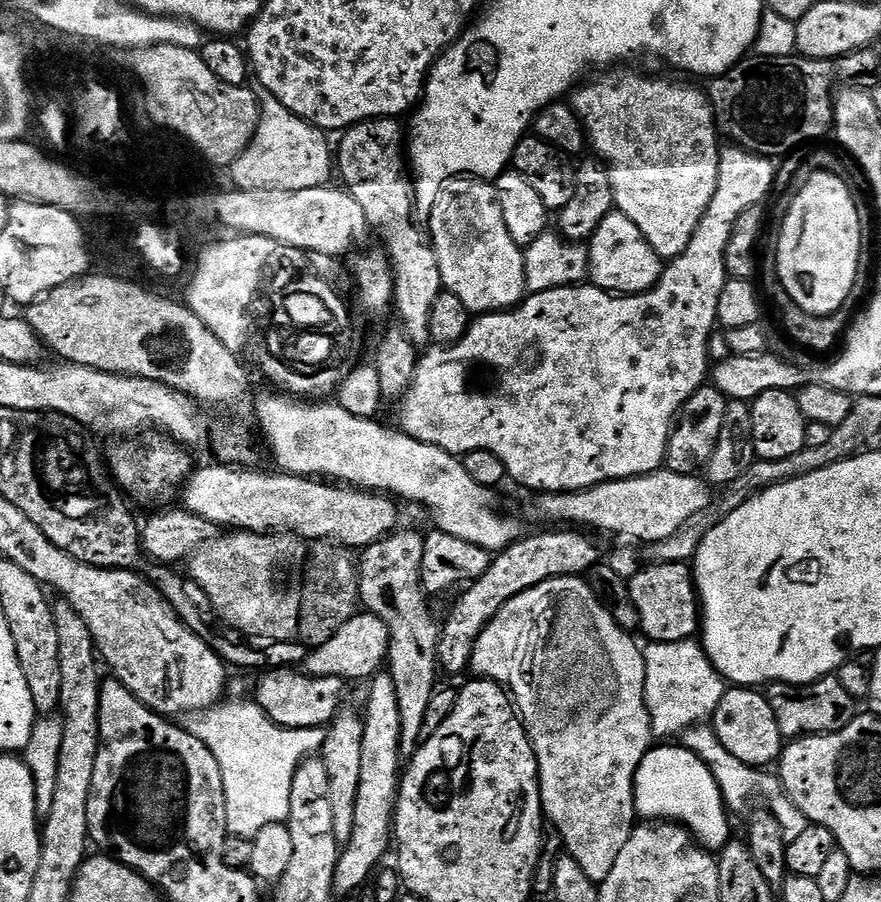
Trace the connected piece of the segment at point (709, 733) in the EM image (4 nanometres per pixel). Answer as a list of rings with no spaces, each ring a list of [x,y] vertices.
[[[711,726],[689,728],[682,736],[682,744],[712,771],[720,787],[720,792],[724,796],[725,805],[733,813],[744,811],[747,813],[749,811],[748,803],[751,800],[765,800],[768,803],[765,804],[767,811],[772,812],[774,818],[778,818],[778,826],[782,826],[785,841],[798,838],[801,836],[802,830],[806,830],[810,826],[807,818],[802,814],[802,810],[798,810],[798,806],[794,806],[794,802],[790,802],[790,798],[784,793],[784,785],[781,784],[779,775],[772,773],[771,776],[768,773],[771,771],[751,768],[749,764],[744,764],[738,758],[734,758],[734,754],[730,754],[720,745],[720,739],[716,737],[716,731]]]

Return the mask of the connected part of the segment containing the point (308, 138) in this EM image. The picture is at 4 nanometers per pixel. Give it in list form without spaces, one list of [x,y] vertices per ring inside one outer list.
[[[261,91],[260,121],[252,141],[242,155],[230,165],[232,180],[242,192],[279,194],[311,188],[323,188],[334,176],[334,152],[328,149],[329,137],[321,129],[308,124],[298,114],[286,110],[278,98]]]

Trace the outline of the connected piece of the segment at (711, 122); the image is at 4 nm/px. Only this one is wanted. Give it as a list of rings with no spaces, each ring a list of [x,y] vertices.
[[[608,76],[605,80],[596,80],[593,84],[587,84],[585,83],[575,93],[575,96],[577,96],[576,100],[574,99],[574,107],[581,124],[584,125],[591,147],[593,144],[600,151],[598,153],[599,159],[603,161],[608,169],[615,211],[622,213],[626,218],[630,218],[630,222],[634,222],[634,226],[638,226],[638,230],[642,230],[646,242],[650,242],[652,249],[665,261],[671,262],[690,246],[690,238],[694,234],[698,222],[706,214],[706,206],[710,206],[710,198],[714,198],[714,190],[718,182],[721,149],[719,147],[716,148],[718,129],[716,127],[716,118],[712,115],[712,105],[709,97],[705,93],[704,97],[698,89],[691,88],[688,84],[671,84],[668,80],[651,80],[648,76]]]

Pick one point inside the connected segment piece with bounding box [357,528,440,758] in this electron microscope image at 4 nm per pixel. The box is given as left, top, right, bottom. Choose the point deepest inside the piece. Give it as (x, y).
(389, 571)

